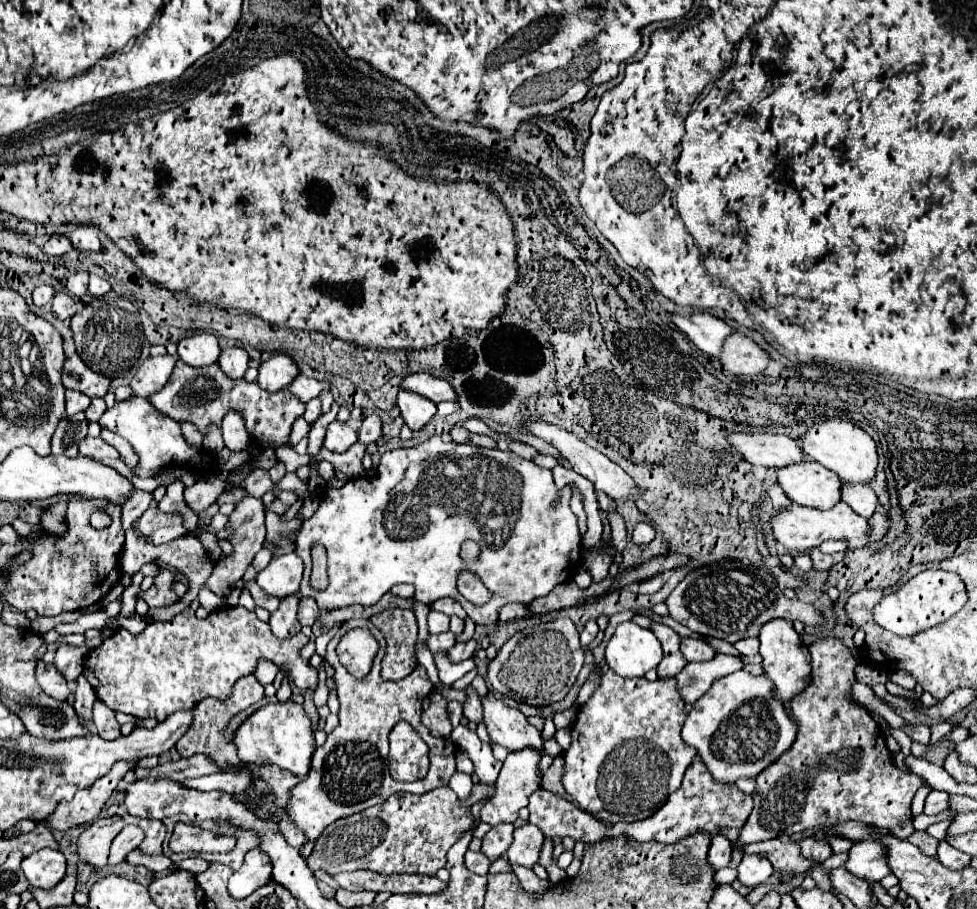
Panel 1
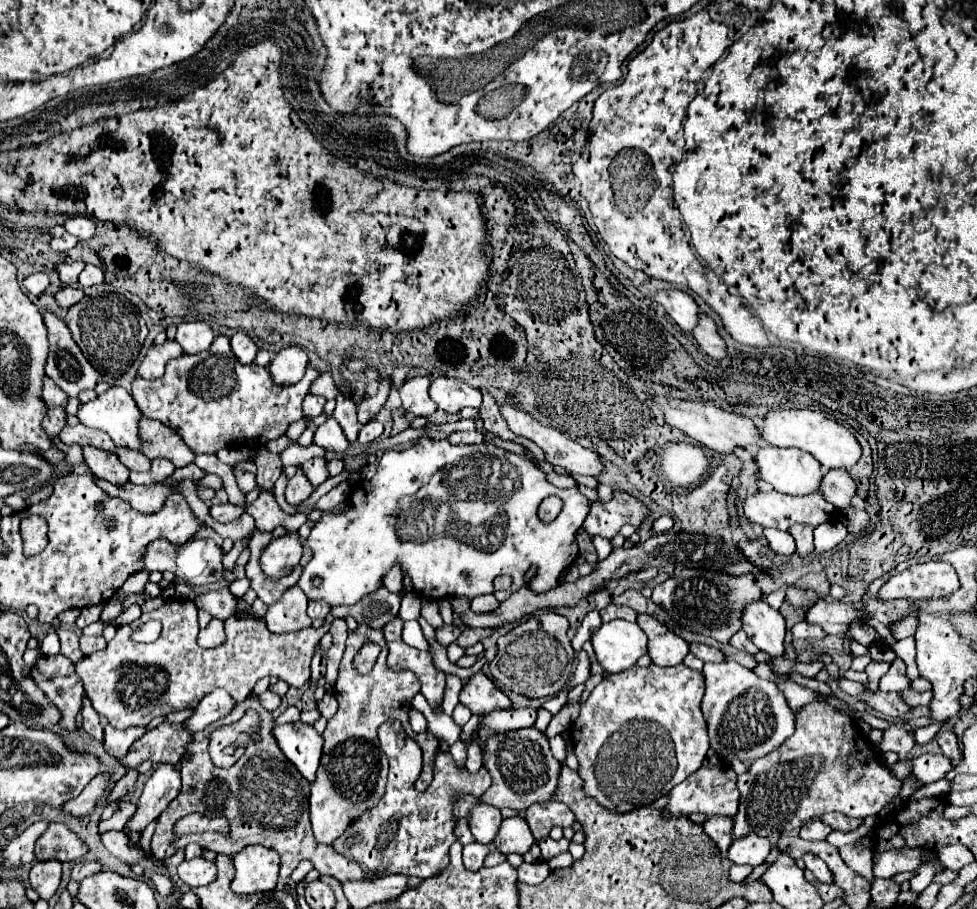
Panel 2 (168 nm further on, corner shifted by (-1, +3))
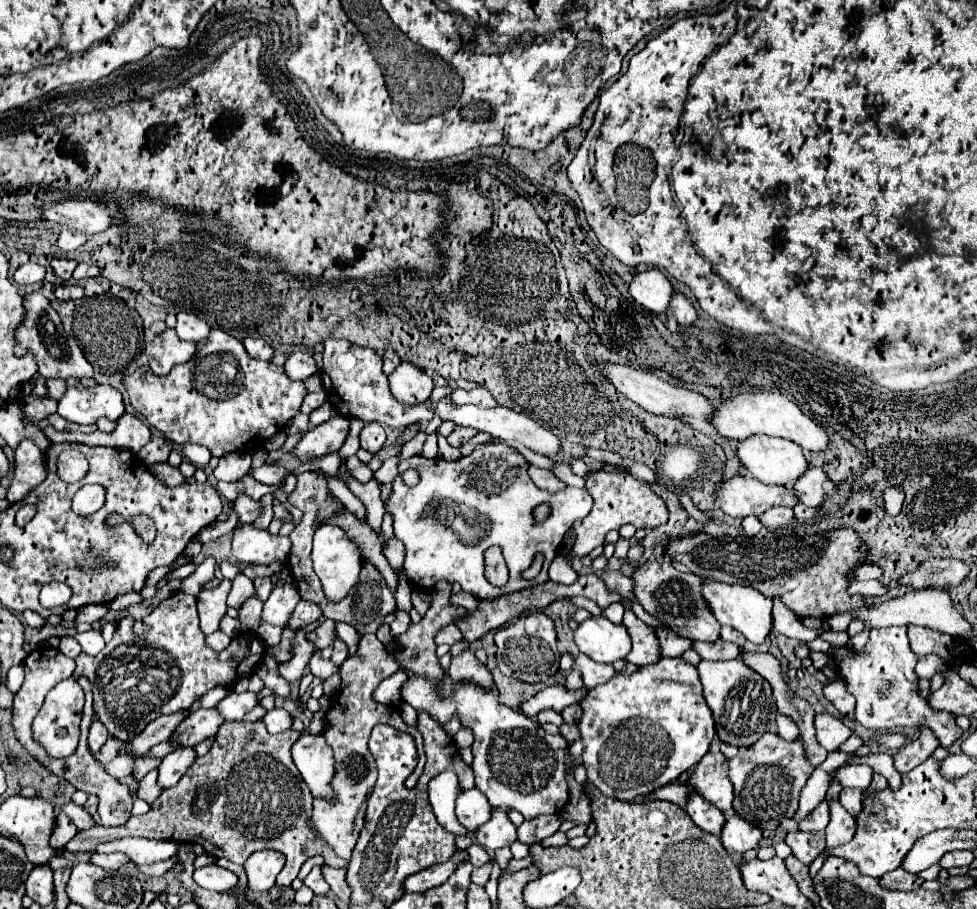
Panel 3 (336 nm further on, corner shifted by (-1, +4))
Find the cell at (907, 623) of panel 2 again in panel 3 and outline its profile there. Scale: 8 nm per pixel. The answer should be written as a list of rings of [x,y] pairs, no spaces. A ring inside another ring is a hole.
[[[881,627],[871,629],[867,645],[857,655],[843,655],[837,671],[843,675],[847,691],[857,699],[855,719],[867,729],[889,727],[929,727],[943,747],[953,745],[961,735],[961,727],[955,723],[955,715],[949,711],[935,711],[927,699],[919,697],[919,677],[915,675],[917,655],[909,647],[907,627]]]

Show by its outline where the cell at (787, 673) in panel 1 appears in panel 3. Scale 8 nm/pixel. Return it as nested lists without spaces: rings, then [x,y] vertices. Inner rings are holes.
[[[703,579],[701,595],[721,625],[729,625],[729,627],[741,631],[751,643],[757,643],[757,645],[767,639],[767,635],[771,631],[771,607],[773,607],[771,599],[767,599],[759,591],[755,591],[753,587],[731,585],[731,583],[711,581],[711,579]]]

